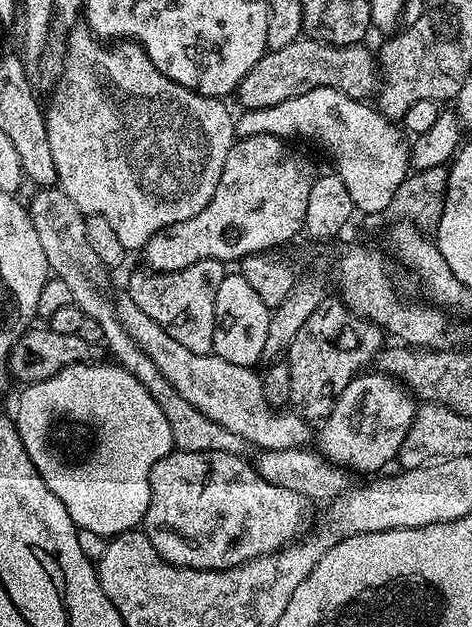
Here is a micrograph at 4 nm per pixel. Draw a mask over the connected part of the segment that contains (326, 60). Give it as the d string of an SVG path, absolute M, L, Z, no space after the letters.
M299 37L292 41L292 45L284 45L284 49L267 51L248 69L248 73L243 77L238 85L236 98L243 104L245 110L268 109L280 105L280 101L288 101L292 97L300 97L300 93L308 93L308 89L323 87L324 89L336 89L353 99L363 101L369 100L377 92L380 86L380 68L373 50L369 51L366 45L355 45L353 47L337 47L321 43L309 37Z

